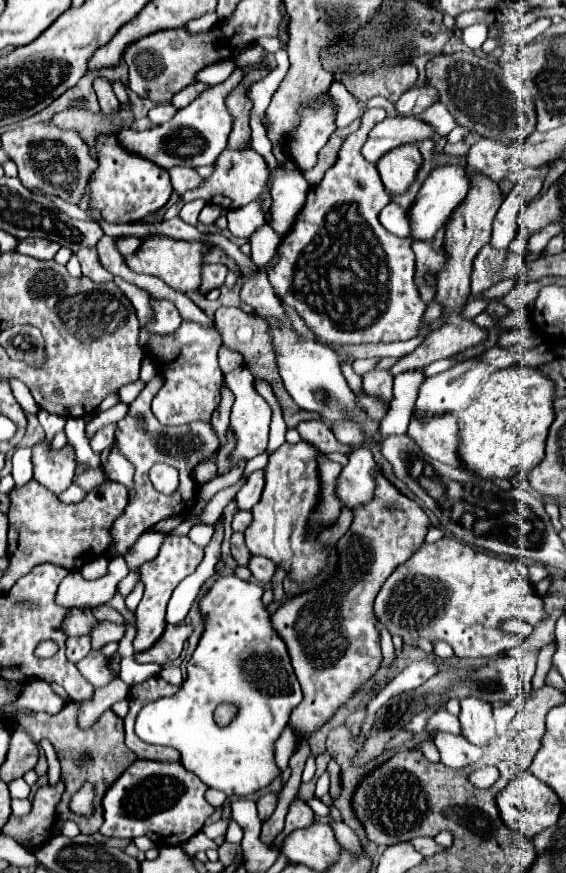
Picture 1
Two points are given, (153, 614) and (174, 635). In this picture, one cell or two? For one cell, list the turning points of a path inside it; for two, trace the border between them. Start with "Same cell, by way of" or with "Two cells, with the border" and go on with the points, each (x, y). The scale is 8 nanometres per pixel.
Two cells, with the border (135, 653), (143, 653), (144, 651), (147, 651), (148, 649), (155, 647), (157, 645), (157, 642), (163, 637), (164, 631), (167, 629), (167, 624)

